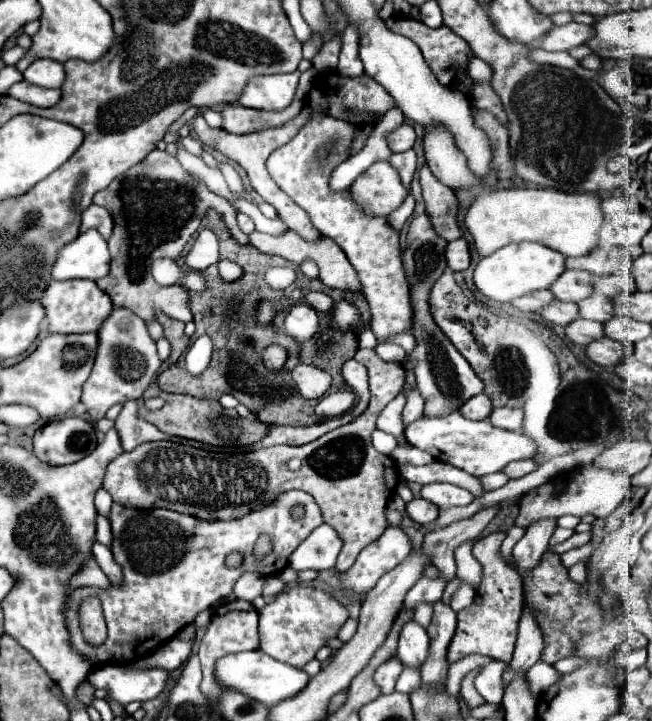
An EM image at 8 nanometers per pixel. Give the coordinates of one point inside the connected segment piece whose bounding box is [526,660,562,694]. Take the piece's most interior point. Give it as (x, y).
(541, 676)

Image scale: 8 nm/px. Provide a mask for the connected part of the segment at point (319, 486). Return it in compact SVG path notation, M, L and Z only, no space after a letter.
M360 348L354 356L360 364L368 368L370 376L370 406L364 414L354 418L352 422L320 436L318 440L304 444L304 446L274 446L274 448L260 448L248 454L226 454L226 452L208 452L192 446L184 446L178 442L146 442L132 452L124 452L118 458L114 458L104 476L104 488L112 494L114 502L130 508L168 508L184 514L198 516L200 520L234 520L242 518L252 510L260 510L262 506L270 504L280 492L286 490L304 490L312 494L318 500L318 506L322 508L324 522L330 524L338 536L342 538L344 546L338 554L336 568L342 572L354 564L358 558L358 552L366 548L366 544L378 540L382 532L386 530L386 502L398 486L398 472L396 464L380 454L372 446L372 432L376 430L376 418L382 408L394 400L404 382L406 382L406 370L402 364L386 364L384 360L378 360L378 354L372 348Z

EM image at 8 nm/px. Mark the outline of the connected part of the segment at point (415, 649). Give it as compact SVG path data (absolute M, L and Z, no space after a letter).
M414 620L406 622L398 640L398 660L408 668L420 668L428 656L428 634Z

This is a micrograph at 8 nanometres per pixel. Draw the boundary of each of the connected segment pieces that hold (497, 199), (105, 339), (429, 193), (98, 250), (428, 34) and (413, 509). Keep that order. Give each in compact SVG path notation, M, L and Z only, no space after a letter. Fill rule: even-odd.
M512 188L480 194L478 200L466 212L464 224L474 236L474 246L480 256L490 256L498 248L512 244L514 240L538 240L564 256L586 256L598 244L598 230L604 214L600 210L602 198L598 194L560 192L552 188ZM512 236L538 236L538 238L514 238Z
M114 308L110 318L106 318L106 322L100 326L98 336L100 336L100 346L98 346L96 364L82 388L82 404L86 406L94 422L104 418L110 406L142 398L144 390L154 380L162 364L156 352L156 342L150 338L144 320L134 316L134 312L126 308Z
M424 166L420 172L420 186L426 202L426 212L430 214L436 232L448 242L462 238L462 230L458 226L460 206L456 194L448 186L440 184L428 166Z
M92 228L60 250L58 260L52 266L52 278L100 280L108 274L108 270L110 270L110 252L106 240Z
M390 16L390 18L386 20L386 26L388 26L392 32L410 38L410 40L420 48L426 64L430 66L430 70L434 72L434 76L438 78L440 84L446 84L446 86L448 86L448 84L456 82L456 70L458 70L458 66L468 64L468 62L472 60L472 56L474 56L474 54L470 52L468 44L466 44L460 36L456 36L450 28L446 28L446 26L428 28L426 24L422 24L422 22L418 22L418 20L412 20L410 16L398 16L398 18Z
M416 498L412 502L406 504L406 514L416 522L416 524L432 524L436 518L438 518L438 506L430 504L428 500L422 500L422 498Z

